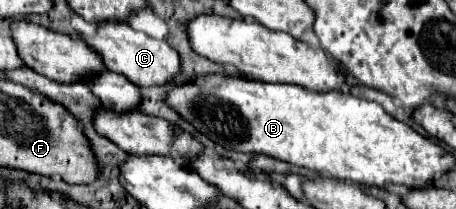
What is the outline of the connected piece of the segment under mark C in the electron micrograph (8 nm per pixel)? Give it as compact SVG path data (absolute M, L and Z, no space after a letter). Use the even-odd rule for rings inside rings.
M106 20L104 24L100 22L100 24L96 24L94 36L80 34L80 38L96 54L100 54L100 58L102 58L102 62L108 70L124 74L136 86L166 84L178 74L178 68L180 68L178 52L164 40L156 40L156 38L150 38L148 34L144 34L144 32L132 30L126 22L118 22L118 20Z

